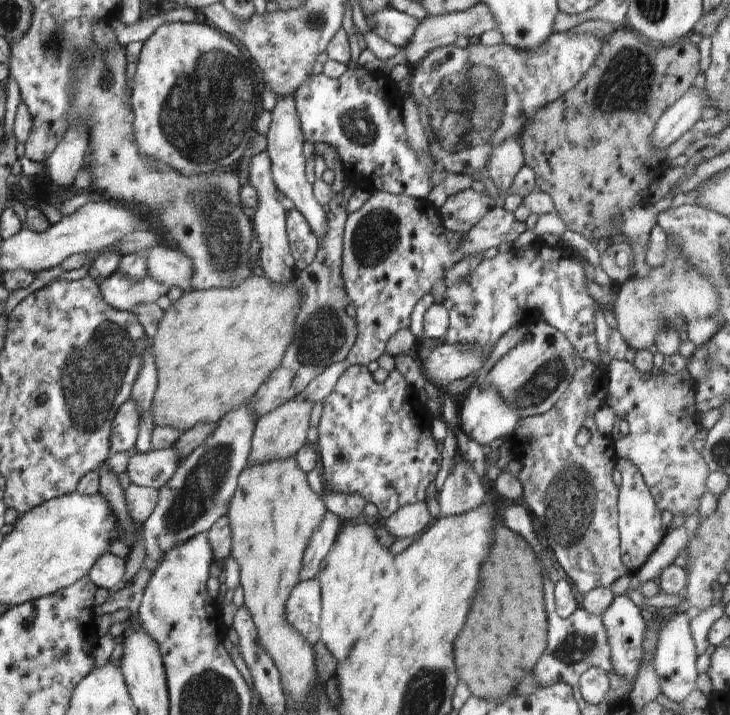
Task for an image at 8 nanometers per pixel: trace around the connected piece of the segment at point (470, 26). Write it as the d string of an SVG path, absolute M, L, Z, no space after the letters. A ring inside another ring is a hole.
M480 1L472 8L460 12L444 13L440 16L424 17L422 22L418 23L413 35L410 37L409 43L406 47L401 49L405 54L406 65L410 69L415 68L419 62L435 48L454 45L457 36L466 36L466 38L476 38L481 36L483 32L496 29L497 22L491 10Z

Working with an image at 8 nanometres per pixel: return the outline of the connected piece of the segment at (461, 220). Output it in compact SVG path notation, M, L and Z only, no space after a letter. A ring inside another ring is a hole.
M472 188L450 195L439 209L441 223L452 232L466 234L491 208L492 199Z

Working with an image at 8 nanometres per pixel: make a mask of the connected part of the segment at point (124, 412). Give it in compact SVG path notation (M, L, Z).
M128 399L115 414L110 437L110 456L130 452L135 447L139 431L139 414L133 399Z

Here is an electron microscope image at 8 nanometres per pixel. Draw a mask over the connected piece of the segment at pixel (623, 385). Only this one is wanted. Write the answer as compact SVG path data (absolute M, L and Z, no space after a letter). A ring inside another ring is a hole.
M611 359L606 367L608 406L629 424L628 434L615 440L617 458L625 458L636 465L636 468L642 473L658 510L661 512L668 510L673 516L682 514L685 518L698 515L700 498L708 491L705 482L710 470L704 457L694 448L692 442L694 434L701 428L698 420L694 418L695 380L690 377L686 368L676 374L662 371L660 374L654 374L644 380L642 373L638 372L634 365L626 359Z

